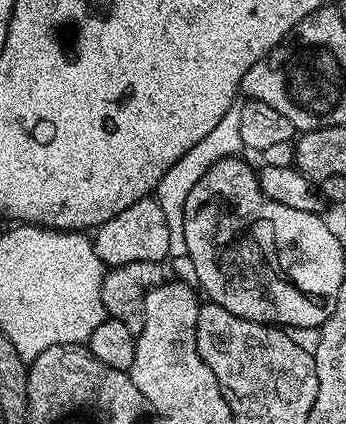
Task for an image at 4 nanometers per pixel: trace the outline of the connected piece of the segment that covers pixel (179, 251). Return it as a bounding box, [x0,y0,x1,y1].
[164,104,244,259]

